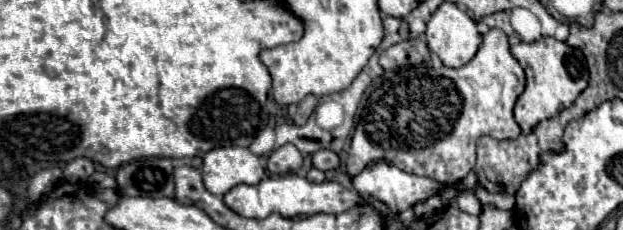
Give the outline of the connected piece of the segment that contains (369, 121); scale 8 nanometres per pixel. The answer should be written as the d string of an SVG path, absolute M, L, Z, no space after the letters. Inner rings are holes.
M497 28L485 34L473 60L461 68L449 68L449 66L433 68L429 64L403 66L395 70L389 78L385 78L367 98L351 140L345 168L349 176L355 176L367 164L385 160L389 164L395 164L403 172L425 176L439 184L457 184L475 166L475 150L477 150L477 140L481 136L511 140L521 134L521 128L513 118L513 106L519 94L523 92L523 88L525 88L523 68L511 56L505 32Z

